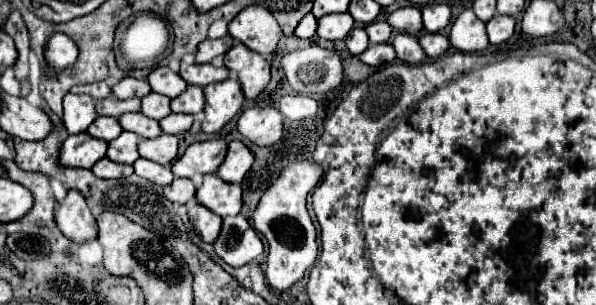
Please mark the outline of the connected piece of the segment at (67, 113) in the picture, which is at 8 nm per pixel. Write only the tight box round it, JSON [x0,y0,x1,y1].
[64,95,98,133]

